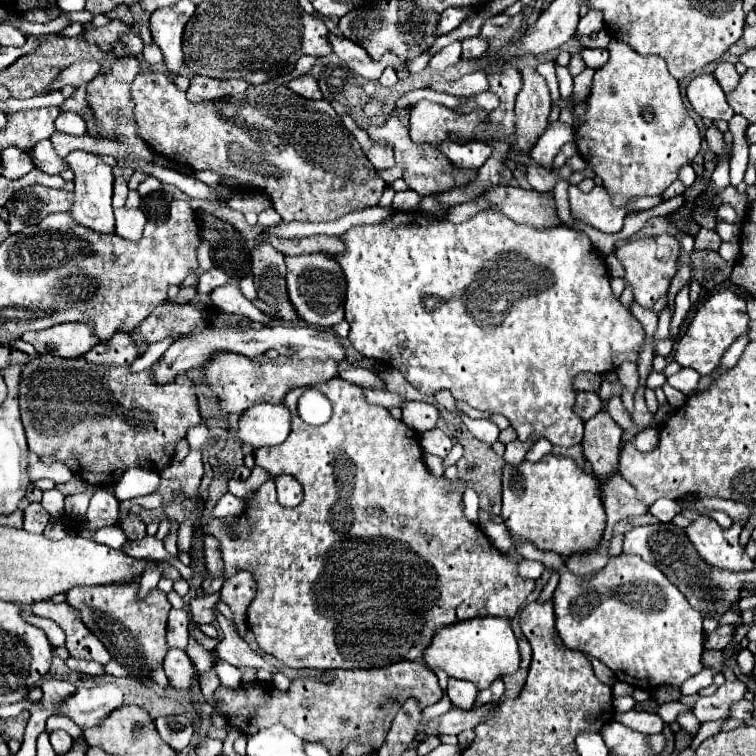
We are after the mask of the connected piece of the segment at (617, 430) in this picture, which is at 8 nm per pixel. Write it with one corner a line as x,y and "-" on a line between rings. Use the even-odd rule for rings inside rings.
601,409
593,419
585,421
583,455
593,465
599,481
607,479
619,465
623,429
611,419
607,409

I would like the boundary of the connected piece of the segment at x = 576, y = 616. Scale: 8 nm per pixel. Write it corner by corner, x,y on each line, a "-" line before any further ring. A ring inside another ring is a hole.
621,553
617,557
611,557
605,569
601,569
595,577
587,581
567,571
565,565
563,569
559,569
559,577
559,585
553,593
557,635
569,649
583,651
605,663
611,671
621,671
625,677
631,677
619,681
641,689
653,689
659,685
679,687
685,679
697,675
703,669
703,617
689,605
685,595
655,565
643,561
639,555

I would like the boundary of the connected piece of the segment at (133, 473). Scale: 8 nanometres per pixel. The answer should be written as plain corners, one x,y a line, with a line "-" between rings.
131,467
123,473
121,481
115,485
115,495
119,501
127,501
127,499
151,495
159,489
159,485
161,485
159,473

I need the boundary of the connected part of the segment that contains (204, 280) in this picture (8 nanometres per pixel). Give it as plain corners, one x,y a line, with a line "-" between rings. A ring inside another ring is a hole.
211,269
211,271
207,271
207,273
203,273
203,275
199,277
197,293
211,295
211,291
213,291
213,289
217,289
217,287
225,285
229,279
231,279
231,277
227,277
223,271
219,271
219,269

